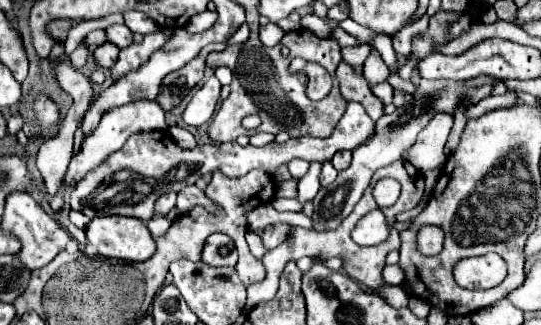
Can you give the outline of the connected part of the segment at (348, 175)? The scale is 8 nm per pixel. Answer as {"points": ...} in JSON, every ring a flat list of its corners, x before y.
{"points":[[479,77,475,81,453,81,453,83,421,79,417,91,413,93,413,101,395,109,391,115,381,117,375,123,375,133,365,143,361,143,359,147,353,149,355,163,351,163,345,171,339,171,339,177,331,185,319,189,319,193,313,199,313,207,315,207,313,229,315,231,335,229,353,211,355,203,361,199,363,191,367,189,373,173,385,165,391,165,393,161,399,161,403,157,403,153,415,143,417,133,423,129,423,125,427,125,431,115,435,115,437,111,453,113,459,99,465,99,467,103,475,103,477,99,491,95,491,83,493,83,493,79,489,79,489,77]]}

